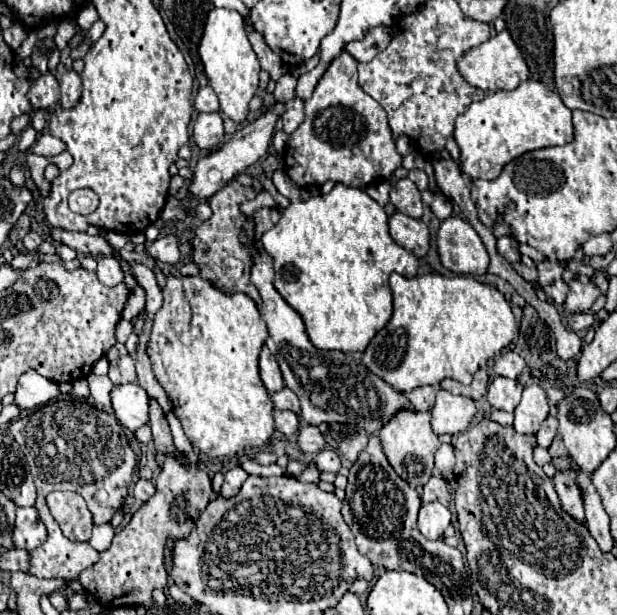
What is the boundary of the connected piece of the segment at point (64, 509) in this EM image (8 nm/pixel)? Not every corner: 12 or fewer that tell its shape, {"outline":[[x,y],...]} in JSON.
{"outline":[[52,491],[46,503],[64,537],[90,541],[92,513],[80,495]]}

